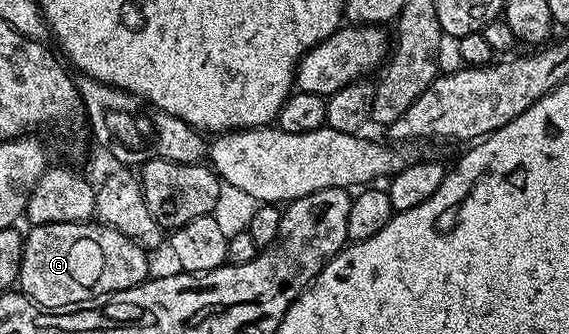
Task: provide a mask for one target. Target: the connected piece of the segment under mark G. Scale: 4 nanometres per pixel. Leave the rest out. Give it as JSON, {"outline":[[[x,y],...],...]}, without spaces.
{"outline":[[[100,221],[87,223],[48,223],[47,225],[33,225],[25,235],[23,261],[19,269],[20,294],[26,295],[32,303],[42,309],[73,309],[78,305],[89,305],[100,295],[112,297],[121,291],[137,287],[150,278],[149,259],[144,247],[135,241],[123,237],[113,227],[106,227]]]}

